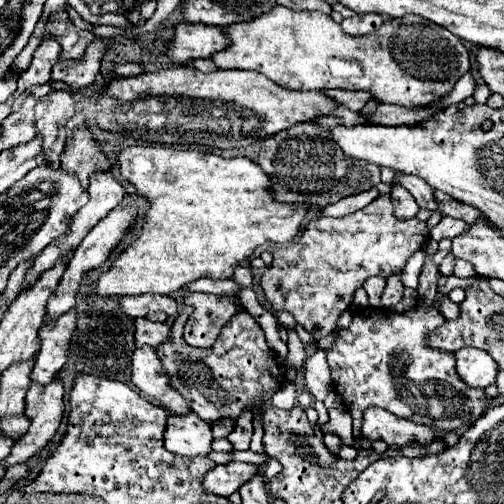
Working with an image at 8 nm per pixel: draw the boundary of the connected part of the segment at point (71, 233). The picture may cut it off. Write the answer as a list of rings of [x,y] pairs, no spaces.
[[[94,172],[90,176],[90,186],[88,186],[90,200],[84,208],[80,208],[72,220],[70,228],[66,232],[68,240],[68,250],[62,252],[62,256],[68,256],[78,244],[84,240],[84,236],[112,210],[116,208],[122,198],[124,198],[124,188],[122,184],[112,176],[112,172]]]

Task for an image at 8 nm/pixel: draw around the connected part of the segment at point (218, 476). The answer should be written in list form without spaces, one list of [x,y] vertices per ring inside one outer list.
[[[232,460],[230,464],[216,466],[212,468],[206,478],[204,478],[204,488],[216,496],[230,496],[234,494],[244,482],[248,482],[254,474],[258,474],[256,464],[246,464],[246,462],[236,462]]]

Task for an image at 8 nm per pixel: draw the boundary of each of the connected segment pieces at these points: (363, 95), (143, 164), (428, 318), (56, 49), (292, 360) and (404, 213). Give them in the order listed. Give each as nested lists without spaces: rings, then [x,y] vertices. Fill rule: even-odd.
[[[332,90],[332,92],[326,92],[326,96],[334,98],[334,100],[340,100],[342,106],[346,106],[346,108],[350,108],[350,110],[354,110],[354,112],[360,112],[360,110],[366,106],[366,102],[374,100],[374,96],[368,94],[368,92],[364,92],[364,90],[358,90],[358,92]]]
[[[148,145],[148,146],[130,146],[130,148],[124,148],[120,154],[118,154],[118,160],[120,160],[120,172],[122,176],[132,182],[136,186],[136,190],[146,196],[150,200],[150,210],[148,210],[148,216],[142,224],[142,234],[136,242],[132,242],[122,254],[118,254],[118,258],[112,262],[112,268],[108,272],[104,272],[98,280],[98,286],[96,286],[96,292],[100,296],[138,296],[138,294],[146,294],[146,292],[152,292],[152,294],[174,294],[178,290],[182,290],[186,284],[198,280],[198,278],[234,278],[234,268],[238,264],[242,264],[244,260],[248,260],[254,250],[258,246],[262,246],[264,242],[278,242],[278,244],[288,244],[296,238],[296,234],[300,232],[300,224],[304,220],[304,216],[308,214],[310,210],[310,204],[306,202],[298,202],[298,204],[286,204],[286,202],[278,202],[272,198],[270,194],[270,178],[266,176],[266,172],[262,168],[258,168],[256,162],[252,162],[250,158],[246,156],[238,156],[238,158],[222,158],[222,156],[216,156],[212,152],[202,152],[200,150],[180,150],[173,146],[165,145]]]
[[[414,306],[408,312],[396,314],[396,312],[386,312],[382,308],[364,308],[354,314],[354,320],[350,328],[338,328],[336,330],[336,342],[332,348],[326,350],[328,356],[328,366],[332,372],[332,382],[336,392],[342,396],[342,402],[350,416],[354,418],[354,438],[362,438],[360,426],[362,426],[362,414],[370,406],[384,408],[400,418],[418,422],[418,424],[428,424],[436,426],[440,432],[456,432],[462,430],[470,424],[474,424],[486,408],[490,408],[494,402],[484,396],[482,392],[474,392],[474,388],[466,388],[462,380],[458,380],[456,368],[454,368],[454,354],[446,352],[434,352],[426,344],[426,334],[438,328],[438,324],[444,324],[444,316],[436,308],[426,308],[426,306]]]
[[[46,38],[38,46],[38,50],[34,52],[34,58],[32,58],[30,66],[18,78],[18,92],[26,92],[32,86],[48,84],[52,68],[60,60],[60,52],[62,52],[62,48],[56,42],[56,38]]]
[[[285,326],[288,330],[288,354],[285,361],[292,372],[299,371],[305,362],[305,350],[302,341],[299,339],[295,330]]]
[[[394,186],[390,196],[392,196],[392,204],[394,204],[394,216],[398,220],[408,220],[418,214],[420,208],[418,208],[416,200],[410,196],[410,192],[406,192],[404,186]]]

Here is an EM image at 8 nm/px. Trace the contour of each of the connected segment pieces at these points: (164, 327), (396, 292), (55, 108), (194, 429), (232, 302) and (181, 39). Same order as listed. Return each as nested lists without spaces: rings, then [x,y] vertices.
[[[136,318],[136,346],[154,346],[158,348],[170,338],[170,326],[162,322],[150,322],[148,318]]]
[[[390,276],[386,288],[384,288],[384,294],[382,294],[382,304],[386,308],[398,304],[402,300],[402,282],[398,276]]]
[[[56,90],[36,106],[36,130],[44,136],[44,152],[50,156],[50,168],[58,168],[58,160],[66,142],[64,126],[72,116],[74,98],[68,90]]]
[[[194,412],[188,416],[168,416],[164,446],[178,456],[206,456],[212,452],[210,424]]]
[[[202,292],[188,294],[184,304],[194,306],[194,310],[185,324],[184,340],[193,347],[210,348],[222,330],[222,324],[240,310],[238,302],[238,296],[214,296]]]
[[[180,24],[174,30],[174,40],[168,48],[168,58],[176,64],[186,64],[198,58],[210,58],[212,54],[230,46],[230,38],[222,28],[208,24]]]

